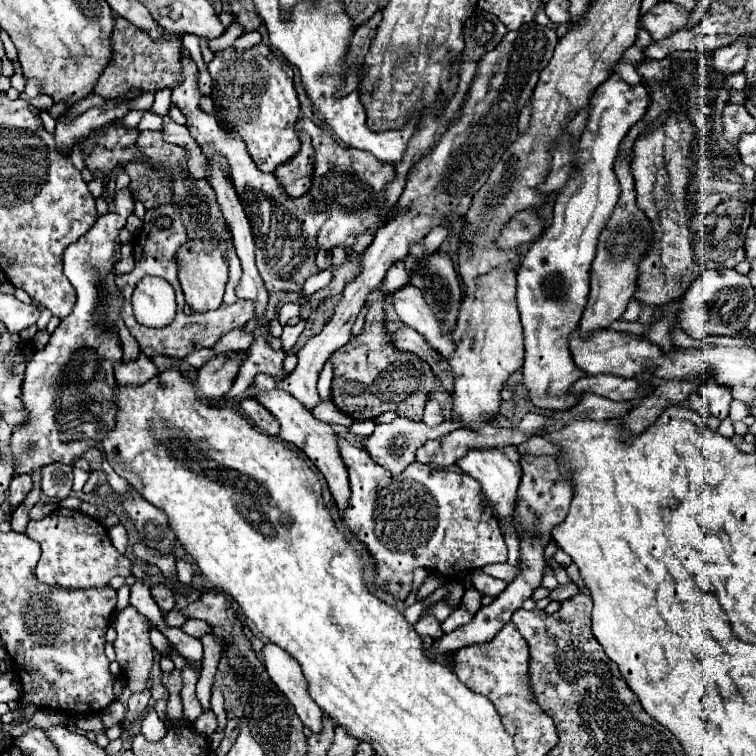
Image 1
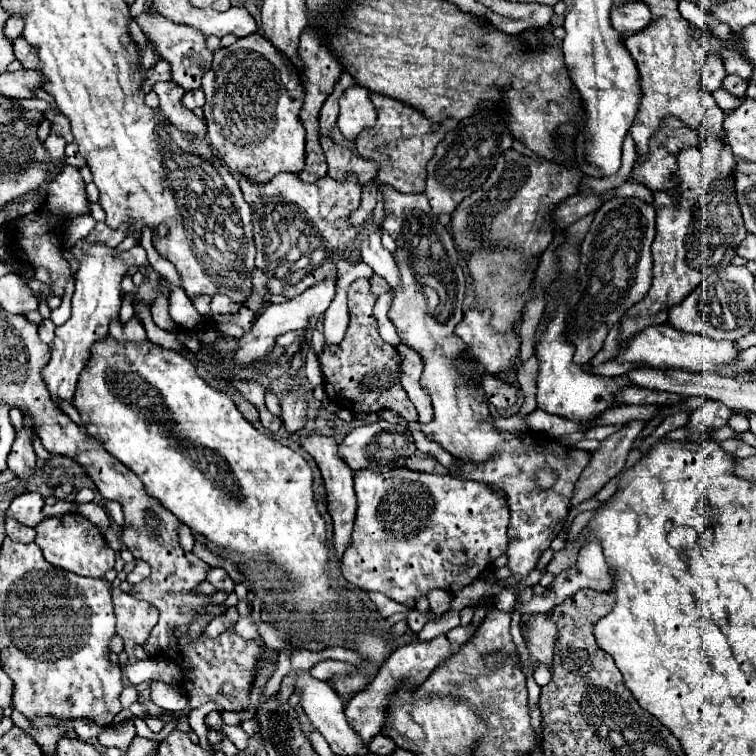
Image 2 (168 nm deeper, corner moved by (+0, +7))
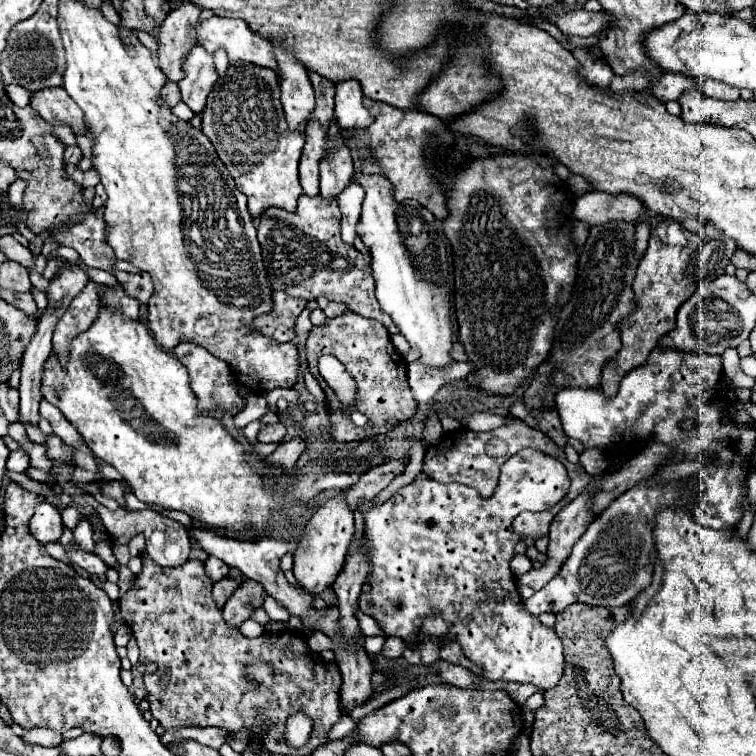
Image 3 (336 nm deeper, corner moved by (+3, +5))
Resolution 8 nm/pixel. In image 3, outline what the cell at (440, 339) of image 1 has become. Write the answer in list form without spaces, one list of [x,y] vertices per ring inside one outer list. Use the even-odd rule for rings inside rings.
[[[349,184],[341,194],[339,194],[339,208],[343,212],[341,218],[341,236],[343,242],[353,244],[355,238],[359,238],[357,224],[361,218],[361,206],[363,206],[363,198],[365,198],[365,190],[361,190],[359,184]]]

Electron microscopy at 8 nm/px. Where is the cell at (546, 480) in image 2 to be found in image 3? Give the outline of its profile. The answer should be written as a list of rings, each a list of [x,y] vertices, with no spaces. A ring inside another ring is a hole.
[[[521,450],[515,456],[511,456],[511,460],[507,460],[501,467],[499,486],[497,486],[497,490],[495,490],[495,494],[491,498],[481,498],[479,492],[475,488],[469,488],[469,486],[441,484],[441,482],[437,482],[433,478],[425,478],[425,480],[415,478],[411,484],[397,490],[397,494],[395,494],[397,498],[389,498],[383,504],[371,504],[371,500],[361,500],[357,510],[365,518],[365,540],[369,542],[367,558],[369,558],[369,564],[371,564],[371,572],[367,576],[367,584],[371,586],[371,592],[361,593],[359,597],[361,612],[365,612],[373,620],[377,620],[377,624],[385,630],[387,636],[399,636],[401,640],[405,640],[407,644],[413,644],[413,646],[421,646],[429,638],[441,640],[441,644],[447,642],[447,640],[457,640],[461,644],[461,648],[463,648],[463,654],[473,664],[481,666],[483,676],[487,680],[493,680],[493,682],[497,682],[497,680],[531,682],[543,692],[551,690],[559,682],[559,678],[563,674],[563,648],[561,648],[561,640],[559,640],[559,636],[555,634],[553,628],[543,626],[537,616],[533,616],[533,614],[529,614],[529,612],[525,612],[521,608],[521,596],[517,592],[515,576],[509,570],[509,562],[513,558],[513,548],[519,542],[519,536],[511,532],[511,522],[523,510],[547,510],[547,504],[557,504],[567,494],[567,490],[569,490],[569,476],[567,476],[565,466],[559,460],[555,460],[555,458],[551,458],[551,456],[543,454],[543,452],[537,452],[537,450]]]

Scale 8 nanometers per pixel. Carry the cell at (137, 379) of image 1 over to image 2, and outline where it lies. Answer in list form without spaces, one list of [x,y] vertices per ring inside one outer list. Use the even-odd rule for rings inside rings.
[[[134,316],[132,320],[128,320],[126,324],[122,324],[118,318],[116,322],[112,322],[110,326],[110,336],[118,338],[118,340],[132,340],[132,342],[140,342],[146,340],[146,332],[144,326],[140,324],[140,320]]]

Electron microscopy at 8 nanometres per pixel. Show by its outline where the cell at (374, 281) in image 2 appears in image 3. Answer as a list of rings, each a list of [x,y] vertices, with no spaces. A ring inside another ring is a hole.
[[[303,194],[293,214],[271,206],[265,208],[261,216],[271,222],[269,230],[261,230],[259,224],[257,238],[263,250],[263,266],[273,290],[283,290],[287,296],[305,300],[325,296],[333,302],[343,302],[353,312],[379,320],[391,334],[397,332],[397,326],[391,324],[389,316],[385,316],[377,304],[369,254],[361,254],[341,240],[341,210],[337,198]]]

